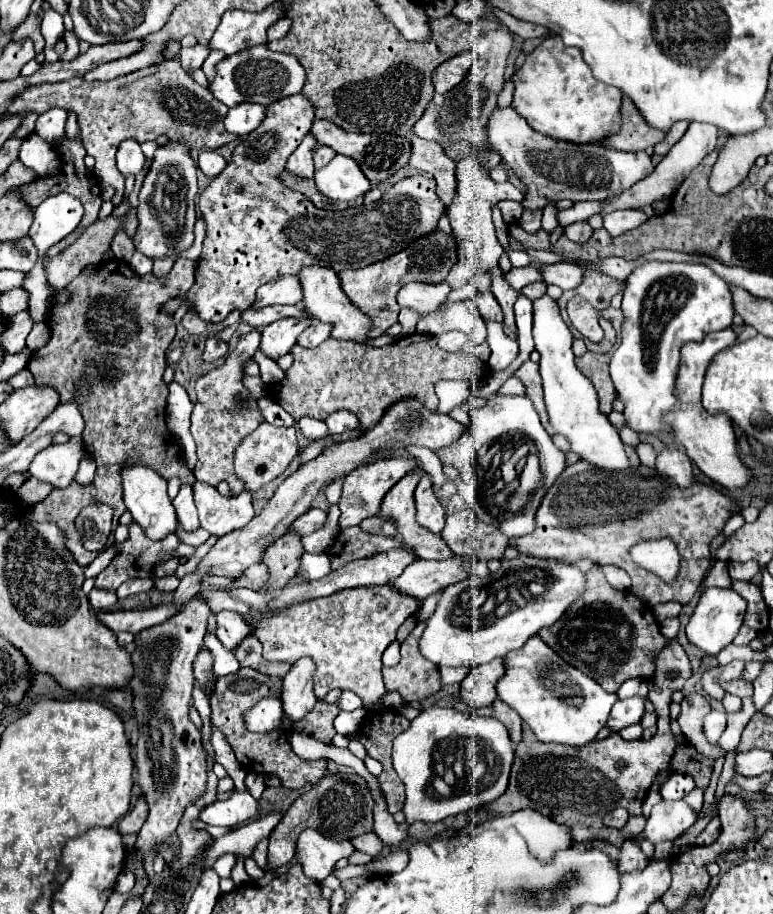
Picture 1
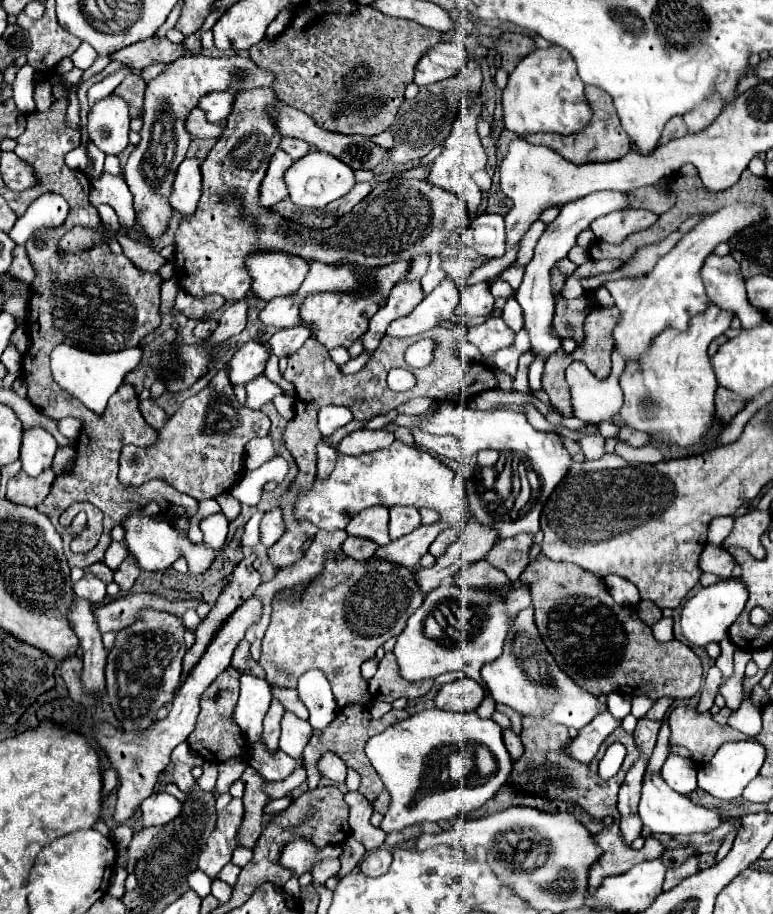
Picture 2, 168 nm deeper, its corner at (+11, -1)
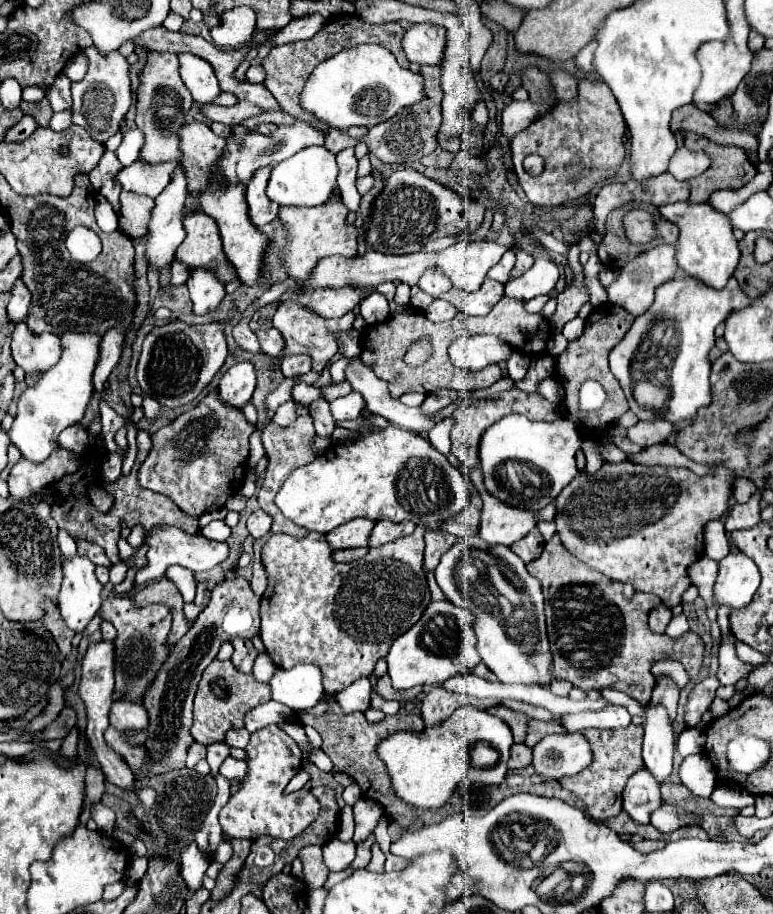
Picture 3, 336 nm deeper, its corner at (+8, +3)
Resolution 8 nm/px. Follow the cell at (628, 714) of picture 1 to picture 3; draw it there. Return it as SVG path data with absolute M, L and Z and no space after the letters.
M581 733L547 735L533 747L533 769L545 779L563 779L591 763L591 749Z

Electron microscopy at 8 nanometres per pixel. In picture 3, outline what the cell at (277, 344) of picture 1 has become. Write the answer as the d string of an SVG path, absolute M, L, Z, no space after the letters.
M237 363L233 365L219 383L219 399L221 403L243 409L245 403L251 399L255 389L255 369L251 363Z

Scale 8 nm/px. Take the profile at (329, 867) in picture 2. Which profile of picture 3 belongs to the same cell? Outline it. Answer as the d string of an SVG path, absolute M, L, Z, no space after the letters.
M319 845L305 847L303 851L299 851L299 859L303 863L303 881L307 883L307 887L309 889L321 887L329 875L329 869L323 863L321 847Z

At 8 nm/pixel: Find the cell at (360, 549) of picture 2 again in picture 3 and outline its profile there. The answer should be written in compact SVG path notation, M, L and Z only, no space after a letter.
M357 547L357 549L341 549L341 551L335 551L333 553L333 559L337 563L349 563L349 561L355 561L355 559L361 559L367 555L367 547Z

